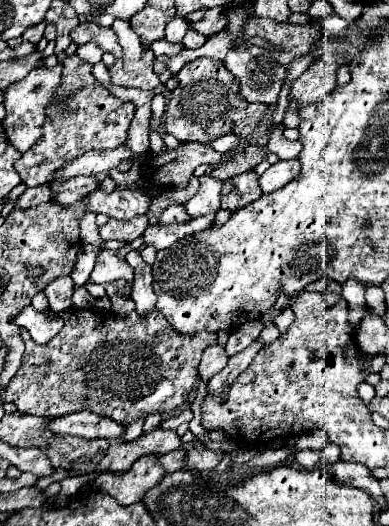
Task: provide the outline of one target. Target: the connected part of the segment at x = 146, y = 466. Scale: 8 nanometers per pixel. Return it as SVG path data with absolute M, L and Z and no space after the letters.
M144 455L132 465L130 471L122 475L100 473L94 479L94 485L96 489L110 493L120 505L138 503L144 497L146 489L154 487L166 473L158 459L160 455Z

